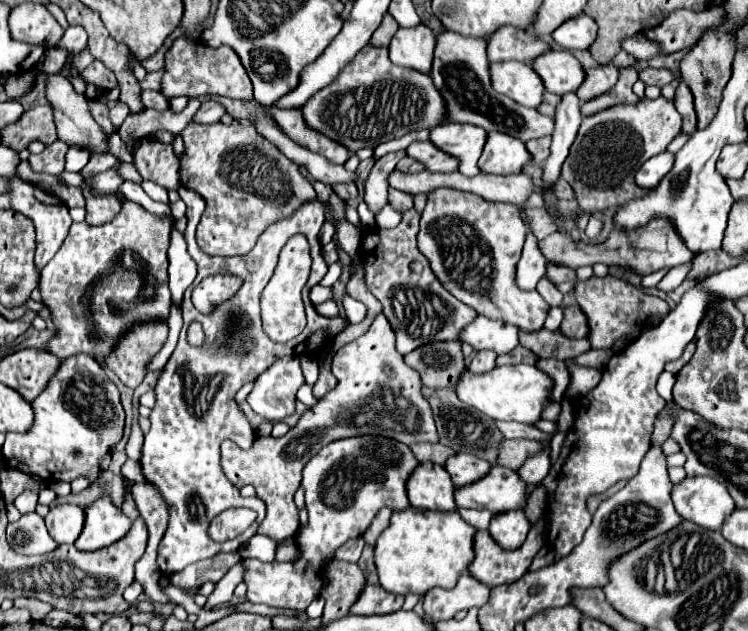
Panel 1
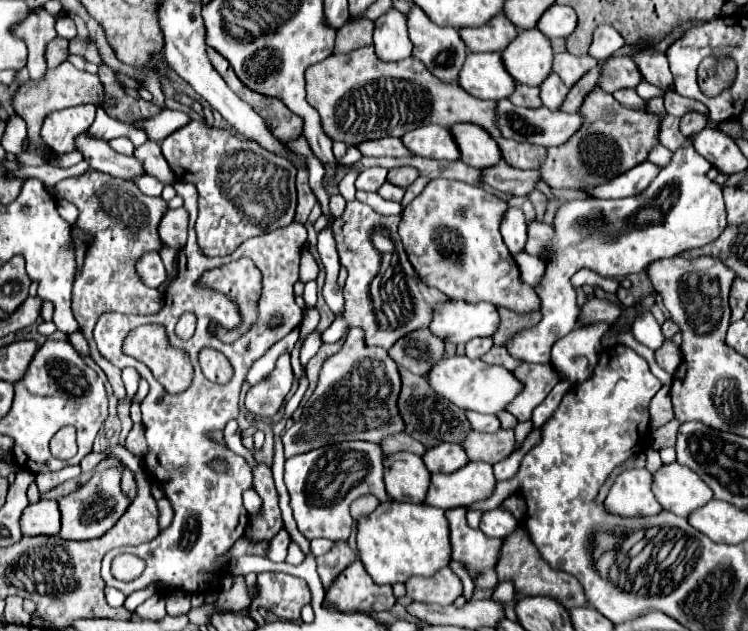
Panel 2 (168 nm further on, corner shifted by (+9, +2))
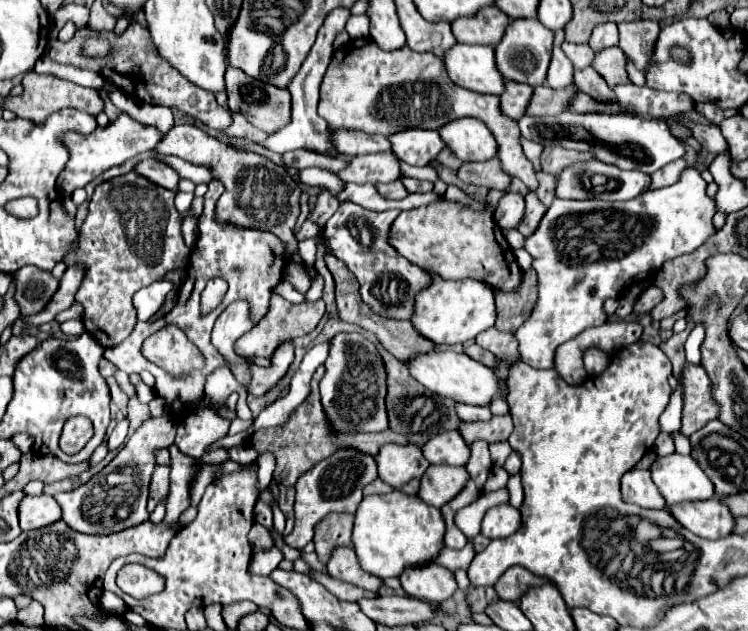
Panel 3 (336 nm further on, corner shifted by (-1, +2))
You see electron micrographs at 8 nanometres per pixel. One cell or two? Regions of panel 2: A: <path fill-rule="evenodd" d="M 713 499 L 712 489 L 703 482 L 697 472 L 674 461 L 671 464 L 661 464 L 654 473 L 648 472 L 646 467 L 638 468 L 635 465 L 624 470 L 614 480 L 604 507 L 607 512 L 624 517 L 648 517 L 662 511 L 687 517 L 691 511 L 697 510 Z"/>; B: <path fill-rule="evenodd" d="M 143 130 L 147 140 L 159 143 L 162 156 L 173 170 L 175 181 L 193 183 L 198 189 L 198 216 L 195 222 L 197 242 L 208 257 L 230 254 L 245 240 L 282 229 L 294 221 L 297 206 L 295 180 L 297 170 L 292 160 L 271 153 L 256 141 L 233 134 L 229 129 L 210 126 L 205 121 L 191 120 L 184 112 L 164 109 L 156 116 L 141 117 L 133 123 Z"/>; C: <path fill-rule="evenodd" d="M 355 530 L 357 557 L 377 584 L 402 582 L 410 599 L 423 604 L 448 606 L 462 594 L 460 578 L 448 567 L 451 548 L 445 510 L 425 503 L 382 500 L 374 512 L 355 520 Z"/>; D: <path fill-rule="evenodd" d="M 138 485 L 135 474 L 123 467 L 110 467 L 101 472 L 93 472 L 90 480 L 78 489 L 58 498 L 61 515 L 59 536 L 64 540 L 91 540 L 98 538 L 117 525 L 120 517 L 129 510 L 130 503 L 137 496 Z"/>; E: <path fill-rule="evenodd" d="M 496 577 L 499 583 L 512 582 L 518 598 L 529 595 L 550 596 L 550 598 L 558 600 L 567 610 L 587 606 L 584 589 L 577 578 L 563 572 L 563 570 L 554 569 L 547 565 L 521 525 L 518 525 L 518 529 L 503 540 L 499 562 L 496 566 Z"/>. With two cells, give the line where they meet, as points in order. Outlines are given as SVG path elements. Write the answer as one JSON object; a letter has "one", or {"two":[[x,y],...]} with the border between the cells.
{"A":{"two":[[652,473],[650,489],[663,510]]},"B":{"two":[[191,121],[178,127],[162,141],[158,142]]},"C":{"two":[[447,567],[442,566],[435,573],[428,576],[411,575],[404,583]]},"D":{"two":[[123,469],[120,487],[132,499]]},"E":"one"}

